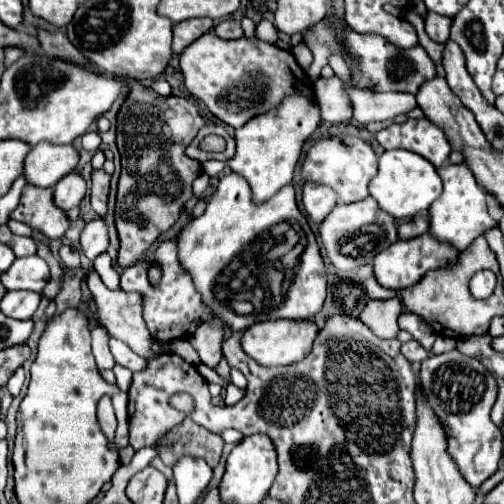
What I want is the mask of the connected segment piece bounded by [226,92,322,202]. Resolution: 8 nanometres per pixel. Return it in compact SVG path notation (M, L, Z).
M296 92L286 96L278 108L252 118L234 132L238 144L236 156L230 158L226 164L230 170L242 174L248 180L254 194L254 202L264 202L266 198L274 196L282 186L292 182L294 168L300 160L304 142L318 128L320 120L322 118L318 98Z

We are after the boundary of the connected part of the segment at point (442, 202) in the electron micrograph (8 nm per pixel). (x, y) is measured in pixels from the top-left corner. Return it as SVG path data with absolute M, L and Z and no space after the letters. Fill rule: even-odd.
M446 164L438 168L438 174L444 180L444 190L440 198L430 206L430 232L442 242L452 242L458 250L466 250L478 236L484 236L486 230L496 228L498 222L490 218L486 208L486 192L476 184L472 170L462 164Z

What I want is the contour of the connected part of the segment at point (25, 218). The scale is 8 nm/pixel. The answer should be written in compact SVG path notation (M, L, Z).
M28 184L22 192L18 208L10 214L10 218L40 230L50 240L62 238L68 230L68 216L54 204L52 188L38 188Z

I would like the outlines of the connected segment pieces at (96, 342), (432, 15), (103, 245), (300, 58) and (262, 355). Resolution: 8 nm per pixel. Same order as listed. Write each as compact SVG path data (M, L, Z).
M94 328L92 330L92 354L96 358L96 364L100 370L104 368L114 368L114 356L108 348L108 332L104 328Z
M428 12L428 16L426 16L426 34L434 42L446 42L448 36L450 36L450 26L452 26L452 18L440 16L436 12Z
M102 218L92 220L90 224L86 224L86 228L80 236L80 246L82 246L84 254L90 260L94 260L102 252L106 252L106 248L108 248L108 230L106 230L106 224L102 222Z
M304 43L293 46L291 53L303 70L308 69L313 62L313 55Z
M266 320L252 324L242 336L242 348L262 366L288 366L306 358L312 342L318 336L318 326L312 320Z

